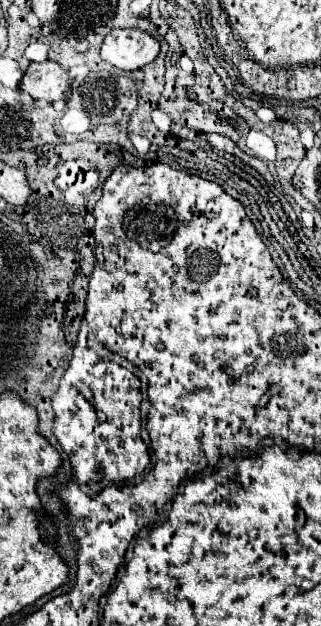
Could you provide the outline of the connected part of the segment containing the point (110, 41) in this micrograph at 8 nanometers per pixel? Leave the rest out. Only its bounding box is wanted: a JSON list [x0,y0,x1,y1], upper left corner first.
[101,30,159,70]

